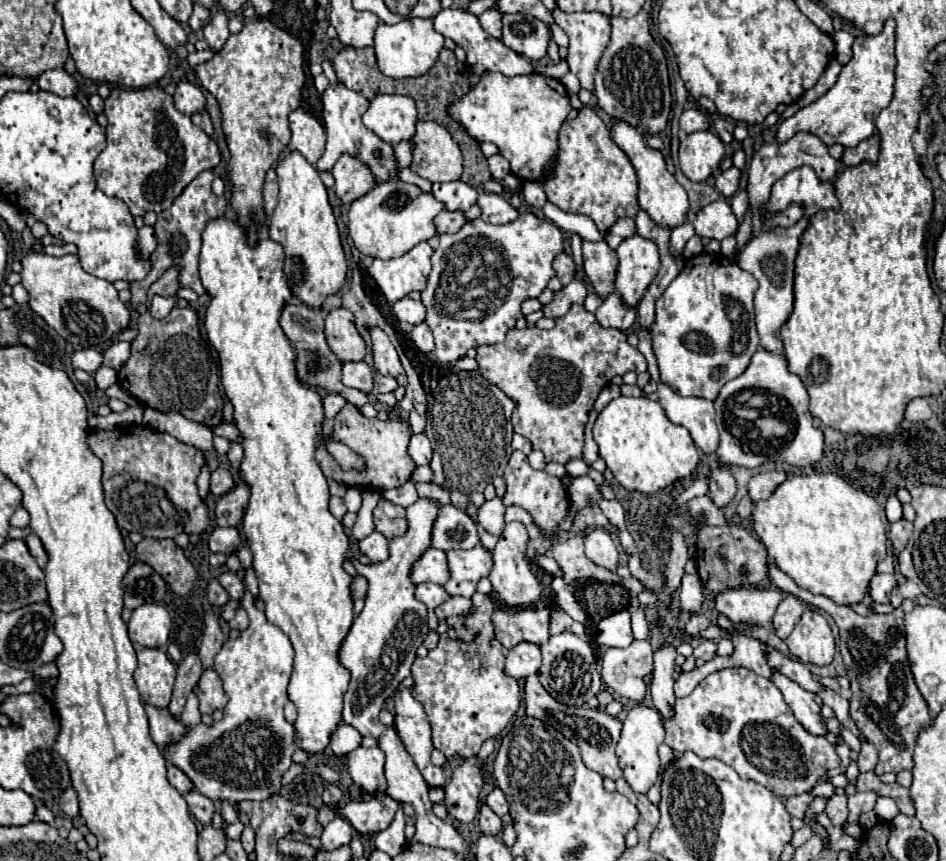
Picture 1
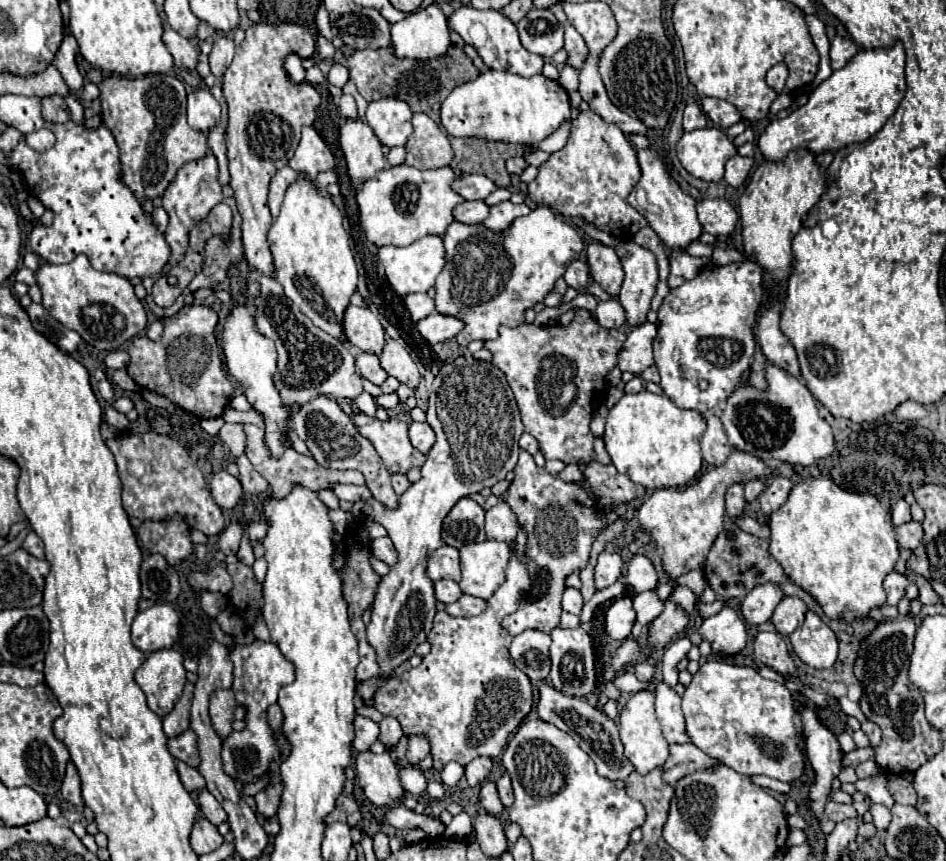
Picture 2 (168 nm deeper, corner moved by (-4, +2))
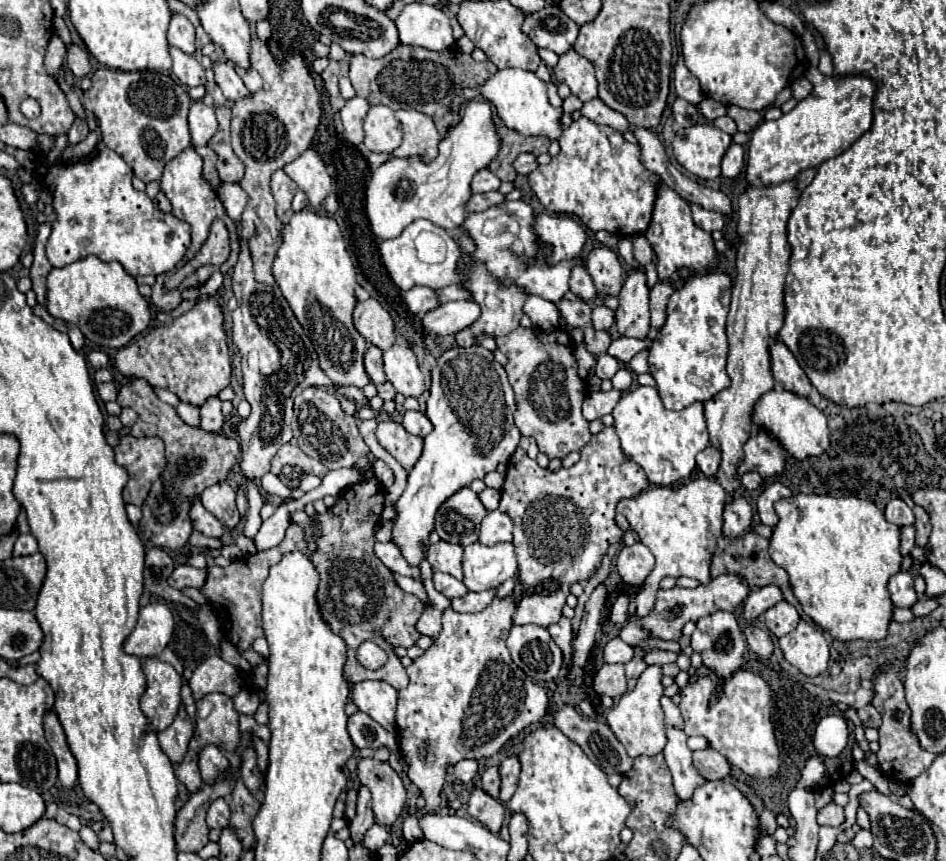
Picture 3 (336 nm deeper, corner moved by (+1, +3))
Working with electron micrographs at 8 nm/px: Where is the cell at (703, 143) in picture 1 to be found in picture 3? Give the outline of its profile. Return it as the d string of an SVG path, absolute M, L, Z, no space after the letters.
M696 124L680 128L672 142L674 158L694 176L714 180L720 176L720 160L726 154L732 136L710 126Z

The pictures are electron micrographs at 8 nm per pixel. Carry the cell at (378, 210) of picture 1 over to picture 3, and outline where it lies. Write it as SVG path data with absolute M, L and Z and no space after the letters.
M470 100L464 108L462 120L454 128L448 130L448 136L444 140L440 140L440 154L436 160L432 160L430 164L424 164L420 158L390 158L372 174L368 188L366 188L366 216L370 220L372 232L380 240L398 238L404 232L404 228L410 226L418 218L426 218L444 230L458 228L466 218L464 204L472 196L470 192L472 176L480 168L486 168L490 164L490 160L498 154L498 148L500 148L500 138L496 136L496 130L492 124L490 104L480 102L480 100Z

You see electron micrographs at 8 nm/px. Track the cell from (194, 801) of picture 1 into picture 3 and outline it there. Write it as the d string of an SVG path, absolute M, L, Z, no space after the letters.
M216 798L210 808L208 808L208 816L206 816L206 822L210 828L224 828L228 822L230 822L230 808L226 804L224 798Z

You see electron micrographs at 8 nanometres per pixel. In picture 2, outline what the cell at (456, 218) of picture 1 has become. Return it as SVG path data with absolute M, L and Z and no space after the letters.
M463 201L461 205L455 207L453 211L455 219L461 223L483 223L489 215L489 205L485 201Z

